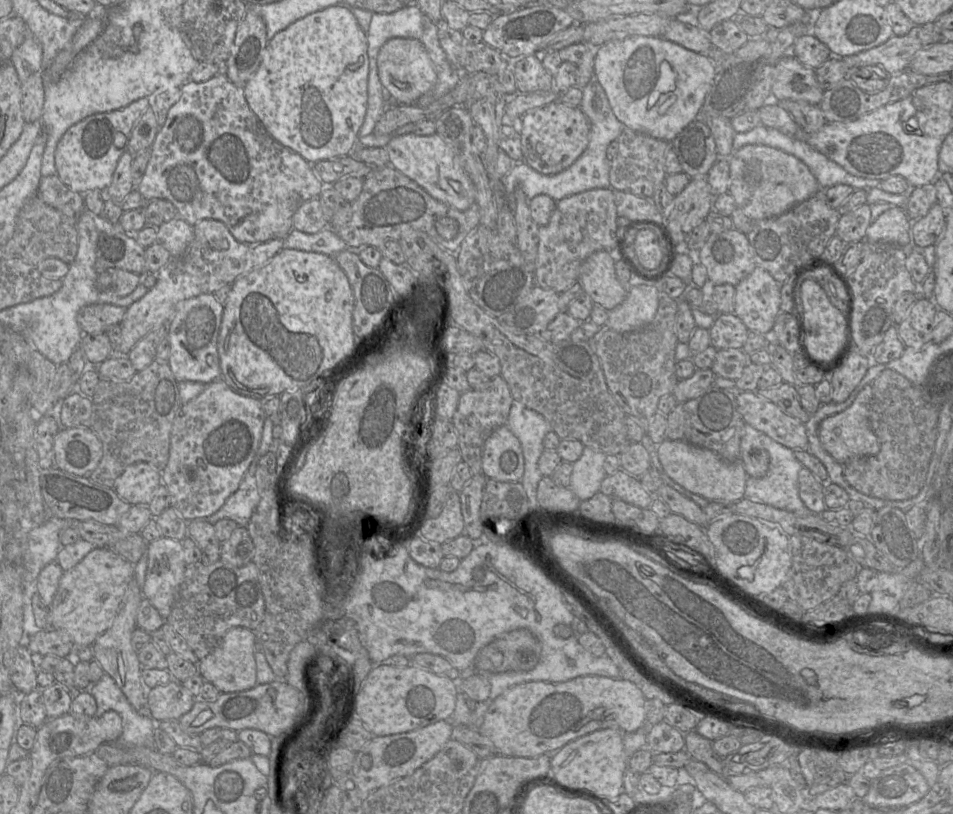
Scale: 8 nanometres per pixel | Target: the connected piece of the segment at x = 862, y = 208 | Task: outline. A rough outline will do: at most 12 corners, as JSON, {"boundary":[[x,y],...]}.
{"boundary":[[871,205],[840,216],[836,235],[845,243],[864,241]]}

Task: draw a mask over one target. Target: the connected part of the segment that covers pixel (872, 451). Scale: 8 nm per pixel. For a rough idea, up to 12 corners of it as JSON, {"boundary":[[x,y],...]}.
{"boundary":[[872,386],[819,425],[821,446],[839,463],[875,455]]}

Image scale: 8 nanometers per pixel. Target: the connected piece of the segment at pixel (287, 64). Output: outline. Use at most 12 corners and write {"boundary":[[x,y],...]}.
{"boundary":[[346,4],[268,41],[250,109],[310,164],[356,146],[368,43]]}

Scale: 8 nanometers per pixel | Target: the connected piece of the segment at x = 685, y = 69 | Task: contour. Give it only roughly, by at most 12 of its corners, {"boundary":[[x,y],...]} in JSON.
{"boundary":[[663,37],[595,49],[626,128],[671,143],[716,67]]}

